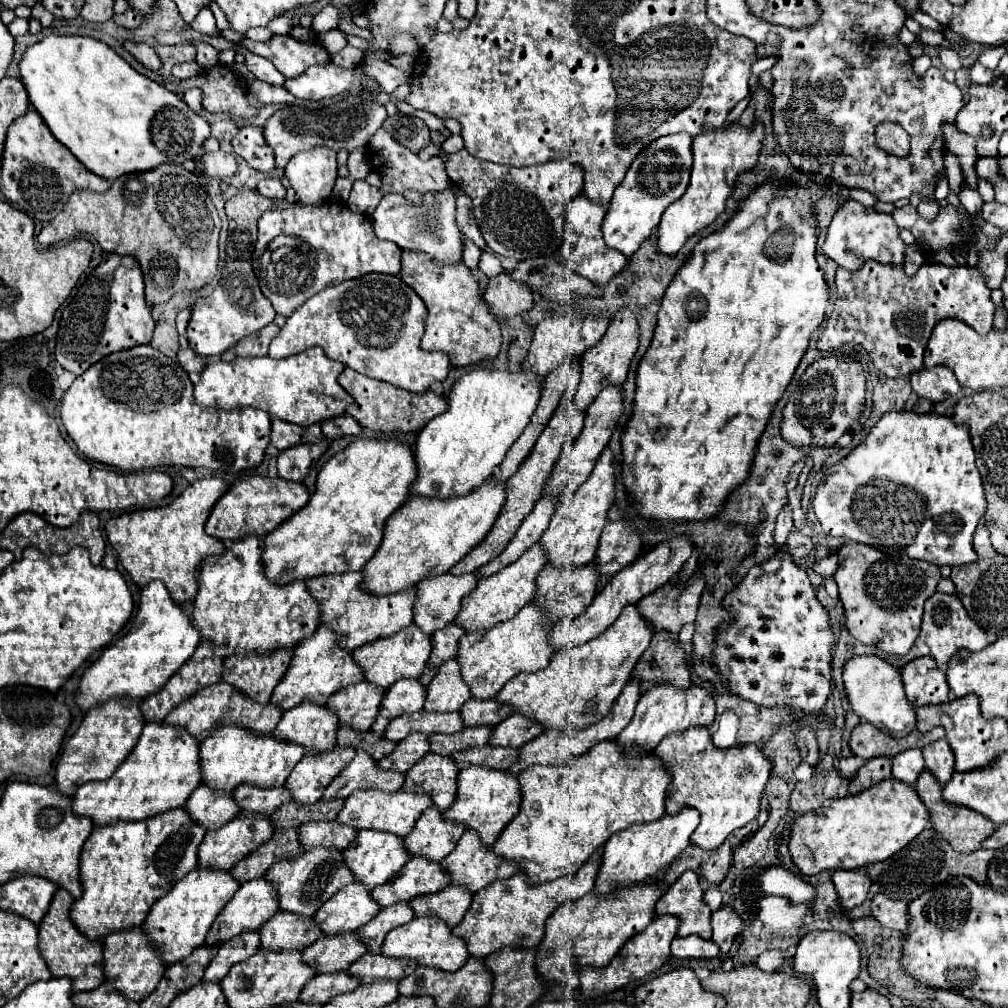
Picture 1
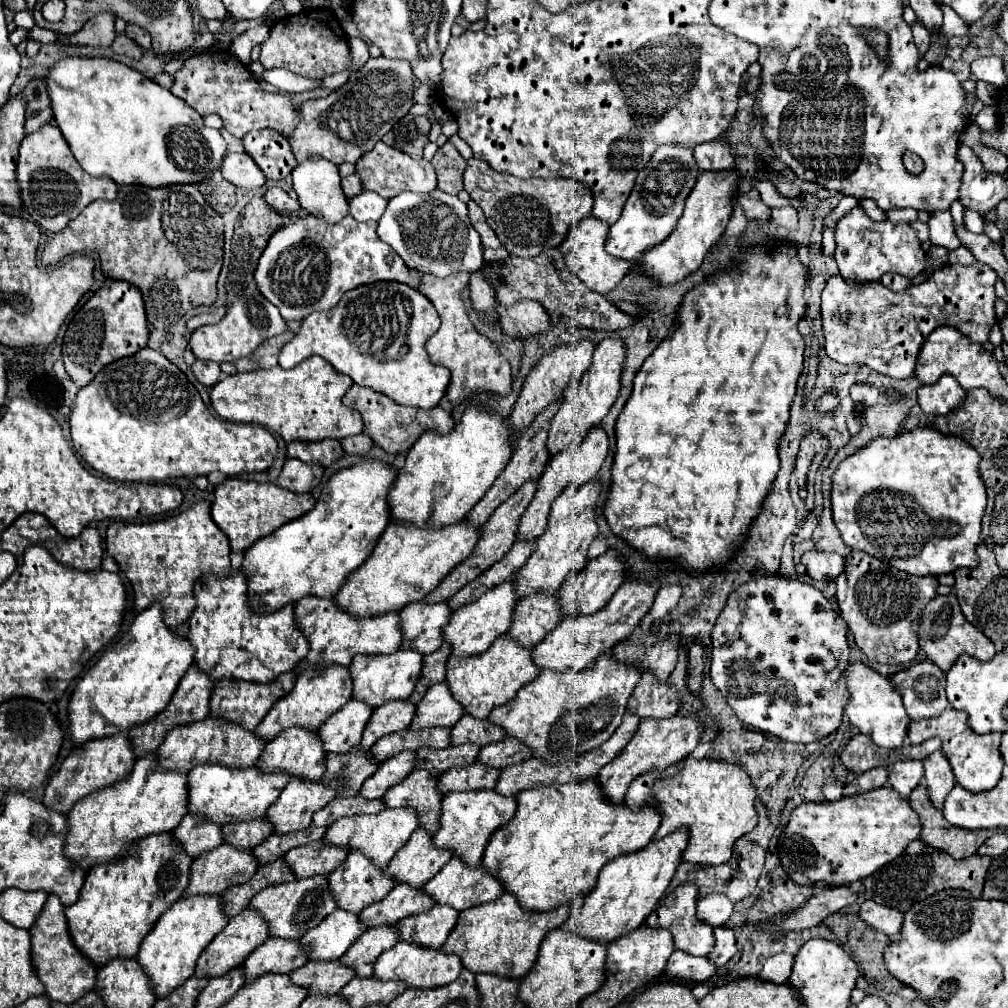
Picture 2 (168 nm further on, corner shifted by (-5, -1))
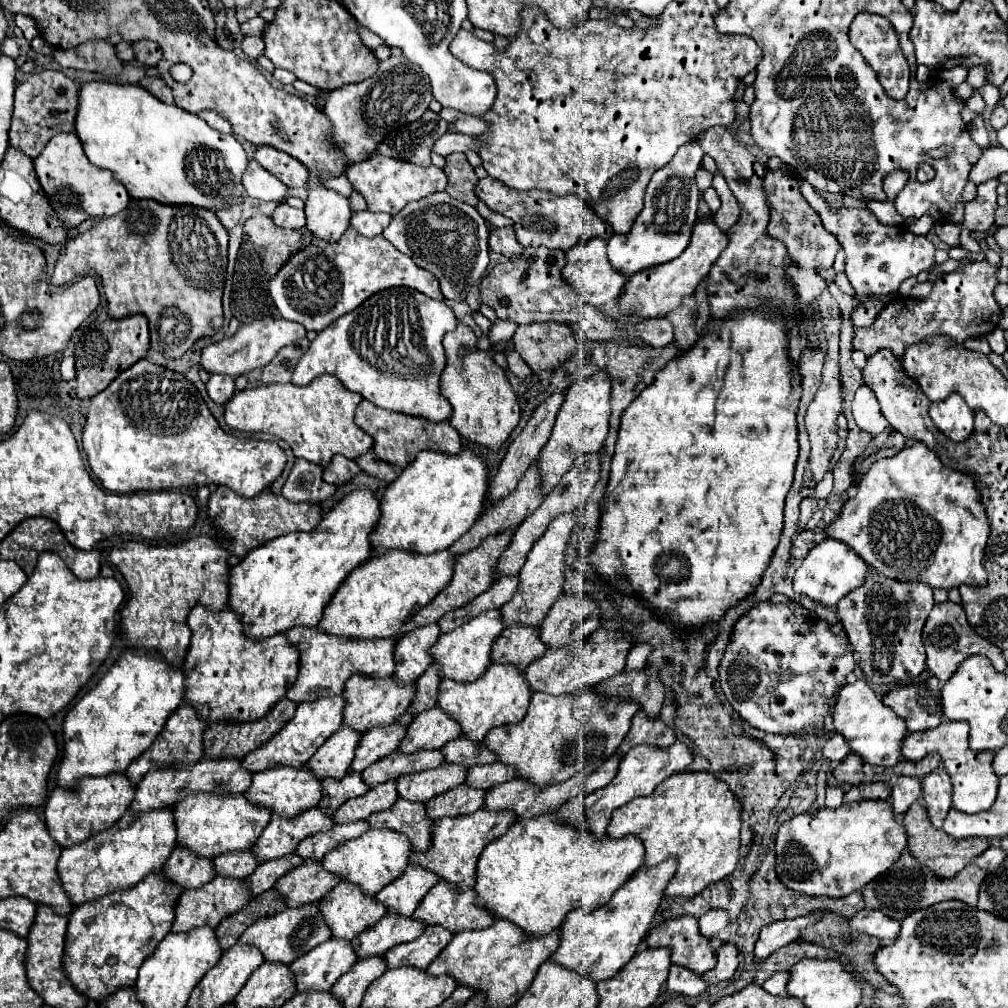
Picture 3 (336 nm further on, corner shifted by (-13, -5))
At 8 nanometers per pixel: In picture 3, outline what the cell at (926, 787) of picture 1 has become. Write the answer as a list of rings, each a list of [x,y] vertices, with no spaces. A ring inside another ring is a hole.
[[[913,804],[909,808],[909,812],[903,818],[903,826],[907,832],[907,850],[911,856],[915,856],[915,860],[919,860],[921,864],[925,864],[929,870],[933,870],[937,876],[943,878],[951,878],[957,872],[961,872],[973,858],[977,858],[979,854],[983,854],[989,848],[989,840],[983,838],[965,838],[965,840],[953,840],[949,838],[945,832],[931,828],[929,816],[925,812],[925,806]]]

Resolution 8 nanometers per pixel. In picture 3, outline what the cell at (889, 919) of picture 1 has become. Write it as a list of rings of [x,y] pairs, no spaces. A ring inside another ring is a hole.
[[[871,908],[859,910],[853,918],[849,918],[849,924],[857,932],[865,932],[883,942],[893,942],[899,936],[899,922],[891,920],[889,916],[885,916],[879,910],[871,910]]]

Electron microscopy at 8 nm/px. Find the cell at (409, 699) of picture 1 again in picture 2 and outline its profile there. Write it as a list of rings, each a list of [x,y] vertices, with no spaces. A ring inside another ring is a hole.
[[[389,700],[387,704],[375,708],[363,732],[361,746],[369,750],[381,736],[407,728],[413,716],[415,716],[415,704],[411,704],[411,700]]]

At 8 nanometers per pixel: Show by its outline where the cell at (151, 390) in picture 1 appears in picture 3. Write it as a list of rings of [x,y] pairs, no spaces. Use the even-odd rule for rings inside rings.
[[[145,358],[91,398],[83,448],[101,486],[115,494],[215,484],[253,498],[269,488],[287,464],[285,452],[275,442],[227,434],[185,376]]]

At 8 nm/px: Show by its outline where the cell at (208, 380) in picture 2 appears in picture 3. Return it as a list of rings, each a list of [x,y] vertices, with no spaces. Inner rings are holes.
[[[211,374],[207,382],[207,394],[215,404],[227,404],[227,400],[231,400],[235,394],[235,380],[231,376]]]

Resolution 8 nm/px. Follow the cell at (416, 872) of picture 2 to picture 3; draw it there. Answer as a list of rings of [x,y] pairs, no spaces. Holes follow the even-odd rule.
[[[409,864],[407,870],[403,872],[401,878],[397,878],[395,882],[387,884],[387,888],[383,888],[375,900],[385,904],[387,912],[391,914],[399,914],[399,916],[411,916],[417,908],[417,904],[423,900],[423,896],[427,894],[429,888],[433,888],[439,882],[439,876]]]

